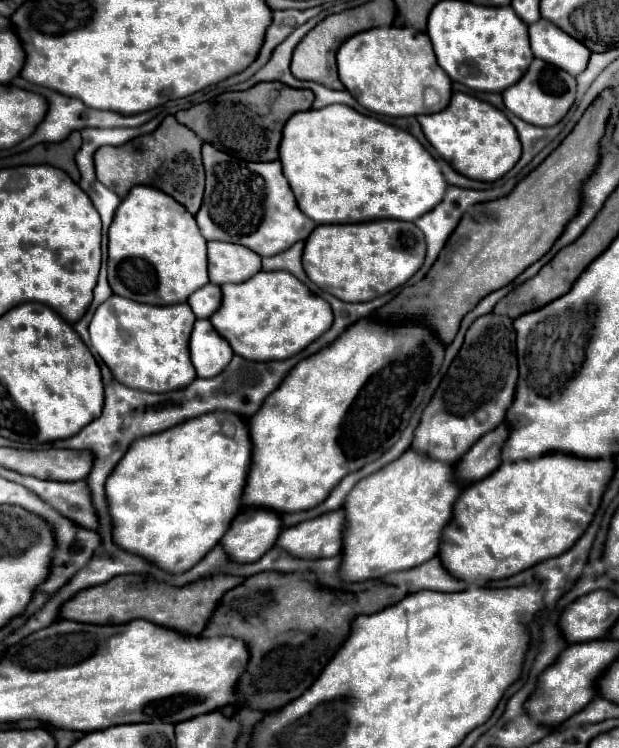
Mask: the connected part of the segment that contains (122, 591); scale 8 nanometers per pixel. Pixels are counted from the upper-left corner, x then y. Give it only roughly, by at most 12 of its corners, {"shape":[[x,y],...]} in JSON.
{"shape":[[115,576],[77,592],[59,618],[143,618],[183,636],[205,628],[241,582],[211,576],[183,588]]}

